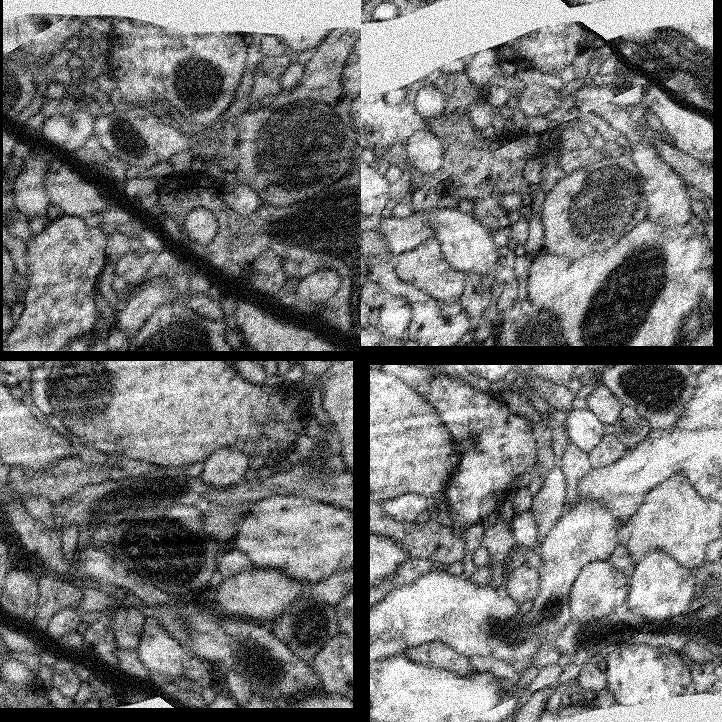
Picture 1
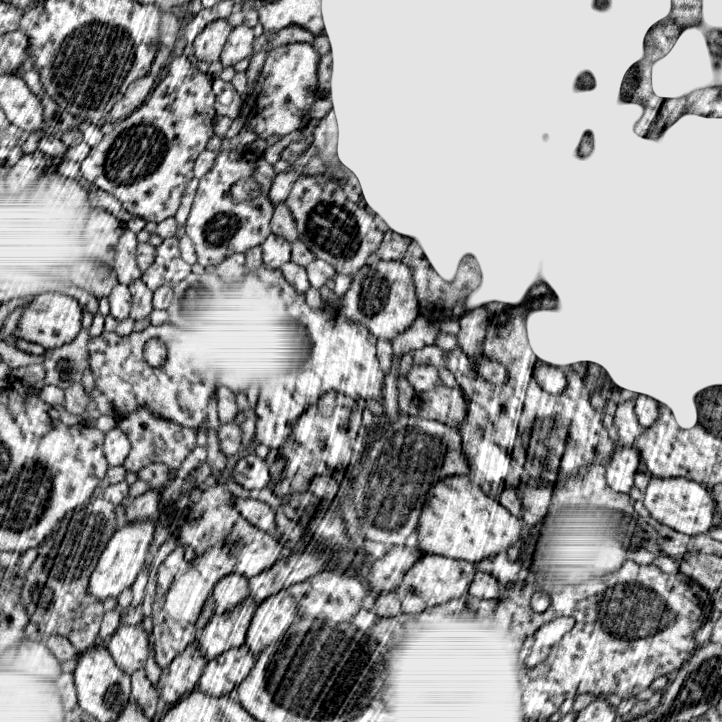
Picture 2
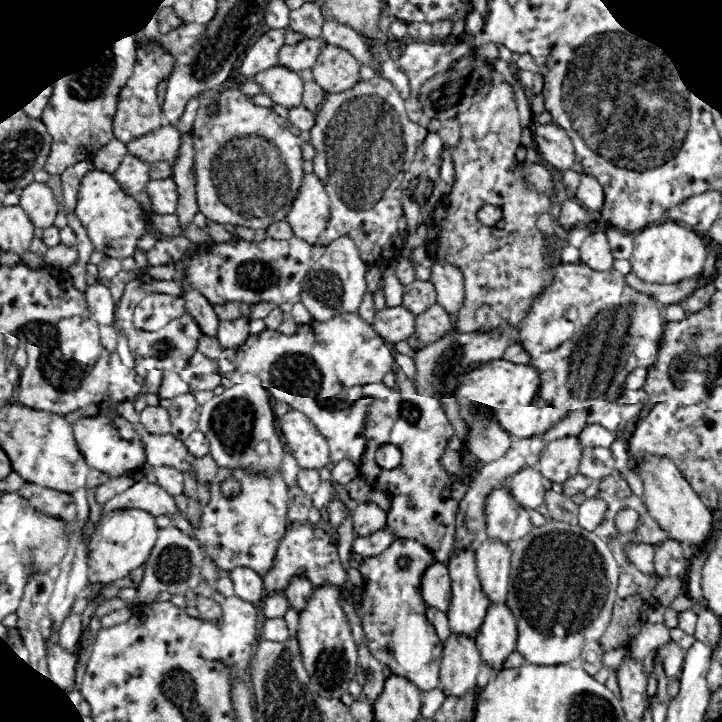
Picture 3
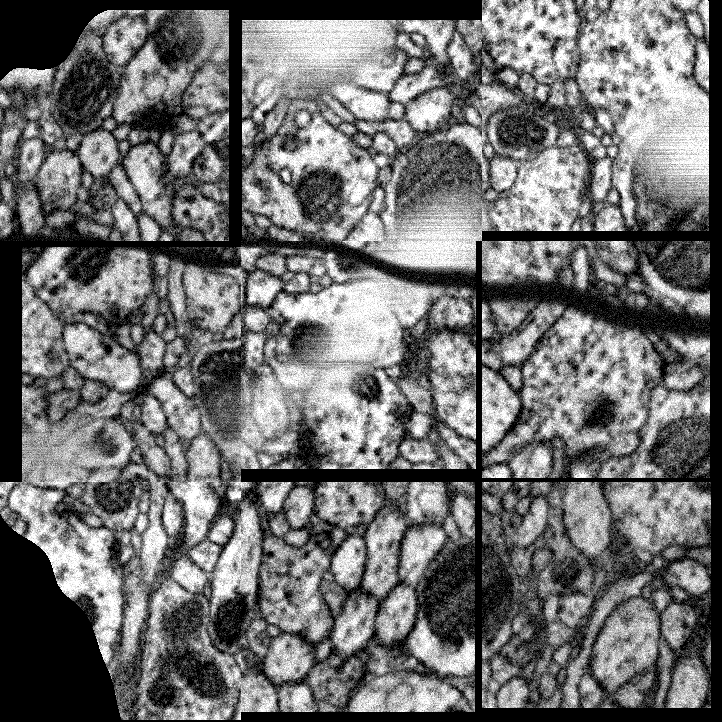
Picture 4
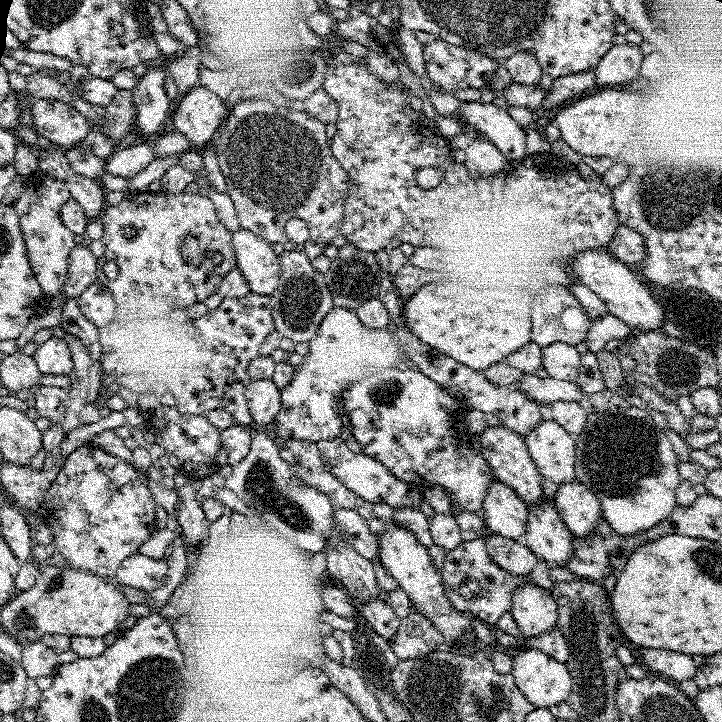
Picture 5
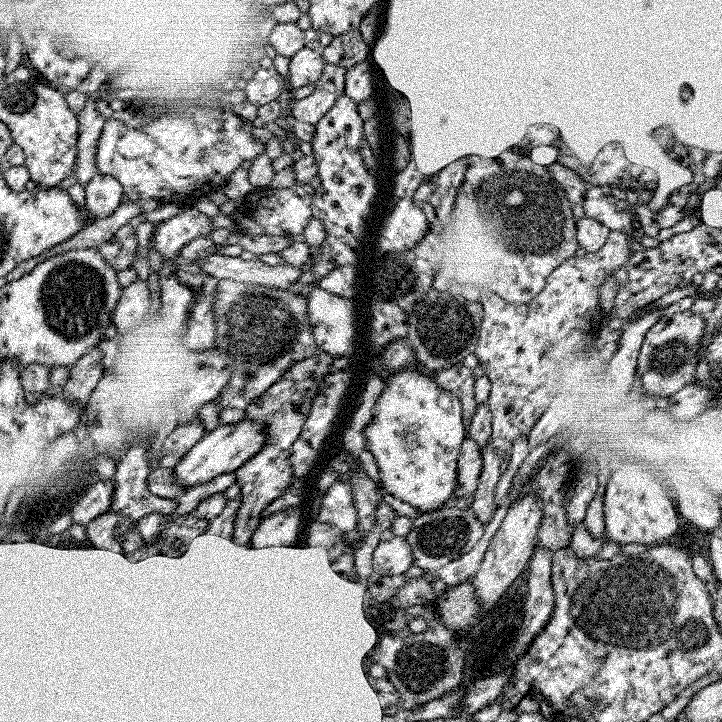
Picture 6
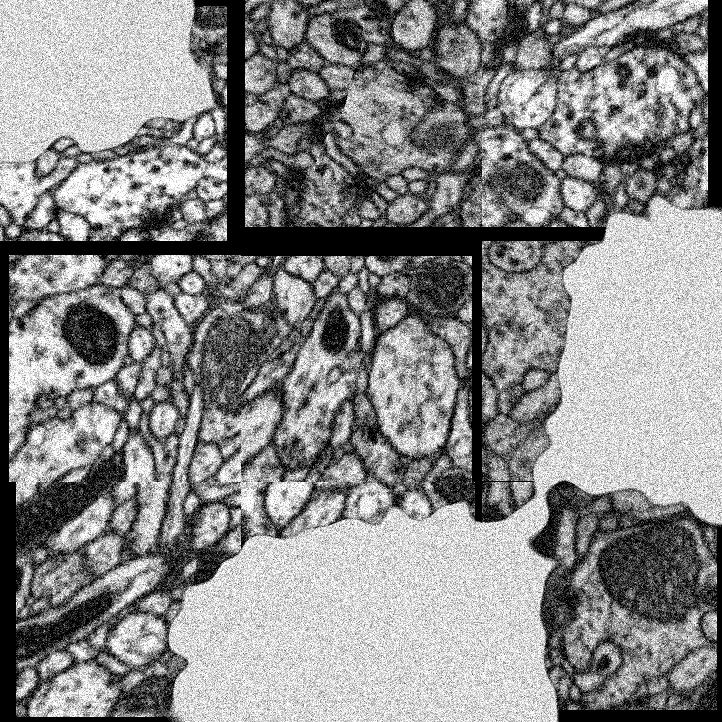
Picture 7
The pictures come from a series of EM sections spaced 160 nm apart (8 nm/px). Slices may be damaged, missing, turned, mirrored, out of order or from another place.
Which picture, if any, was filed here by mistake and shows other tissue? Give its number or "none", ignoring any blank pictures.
1

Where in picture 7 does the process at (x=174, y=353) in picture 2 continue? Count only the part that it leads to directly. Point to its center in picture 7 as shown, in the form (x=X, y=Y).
(x=91, y=522)

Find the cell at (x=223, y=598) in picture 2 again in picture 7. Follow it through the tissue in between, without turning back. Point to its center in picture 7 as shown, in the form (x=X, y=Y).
(x=288, y=493)

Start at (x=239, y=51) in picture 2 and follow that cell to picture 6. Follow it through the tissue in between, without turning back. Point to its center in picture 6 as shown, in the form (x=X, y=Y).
(x=286, y=39)

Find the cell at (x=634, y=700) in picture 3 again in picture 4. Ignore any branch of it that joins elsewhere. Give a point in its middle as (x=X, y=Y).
(x=512, y=697)

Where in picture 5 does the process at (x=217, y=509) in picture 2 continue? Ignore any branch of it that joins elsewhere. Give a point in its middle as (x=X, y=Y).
(x=471, y=560)

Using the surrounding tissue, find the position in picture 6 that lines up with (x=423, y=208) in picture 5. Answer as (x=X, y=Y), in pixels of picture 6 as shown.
(x=525, y=374)

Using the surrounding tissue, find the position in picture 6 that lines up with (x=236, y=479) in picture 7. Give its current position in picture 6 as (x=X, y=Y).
(x=235, y=448)

